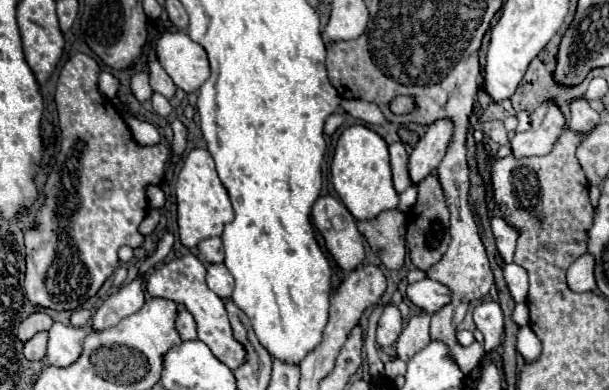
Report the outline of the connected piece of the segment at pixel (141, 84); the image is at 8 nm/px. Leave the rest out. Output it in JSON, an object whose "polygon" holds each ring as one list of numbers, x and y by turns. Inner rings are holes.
{"polygon":[[134,73,130,79,130,89,138,101,148,101,152,97,152,89,148,85,146,73]]}

